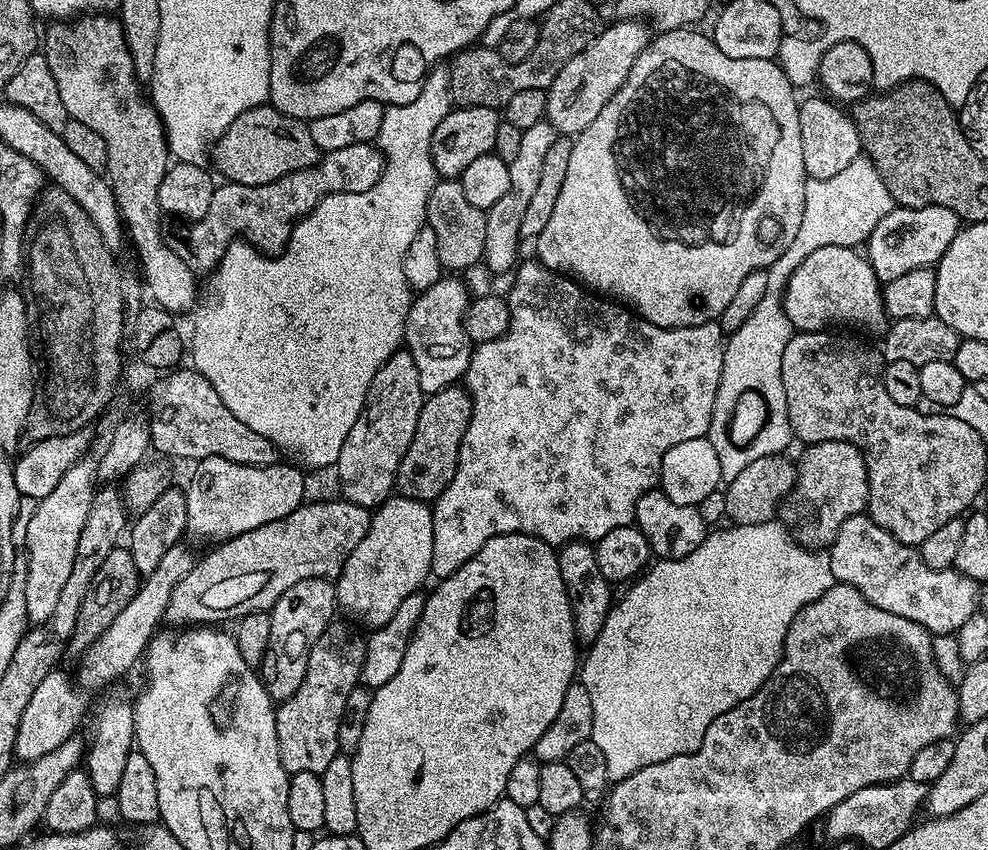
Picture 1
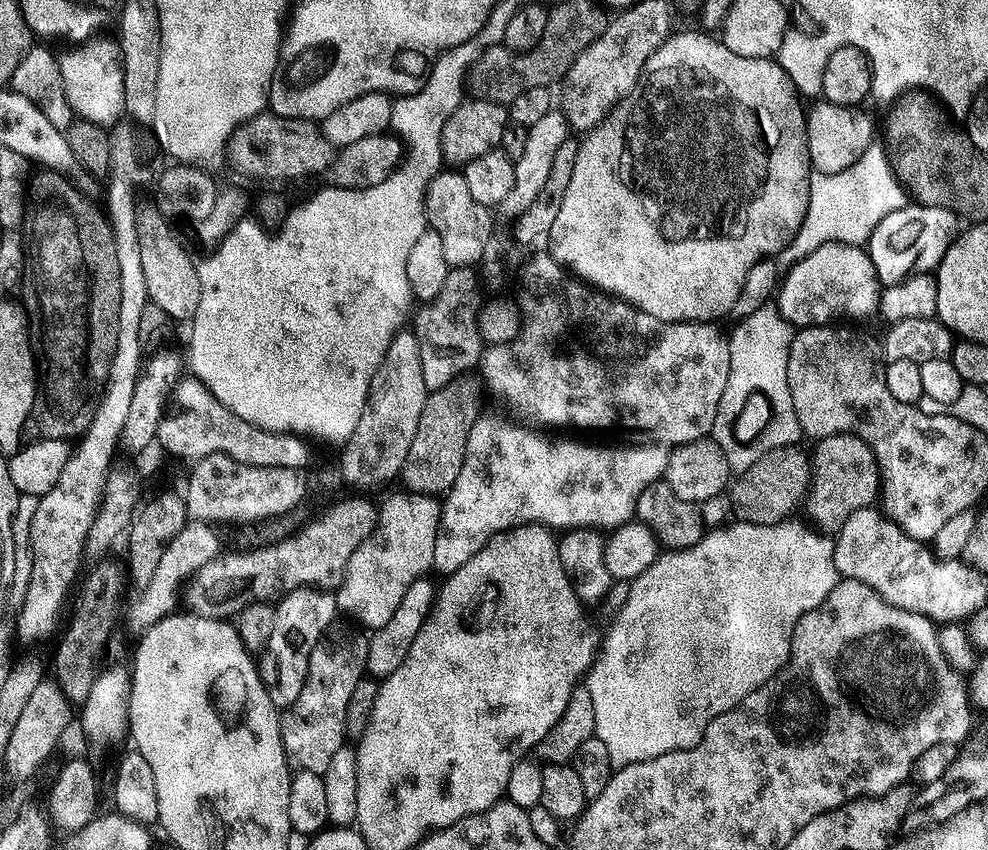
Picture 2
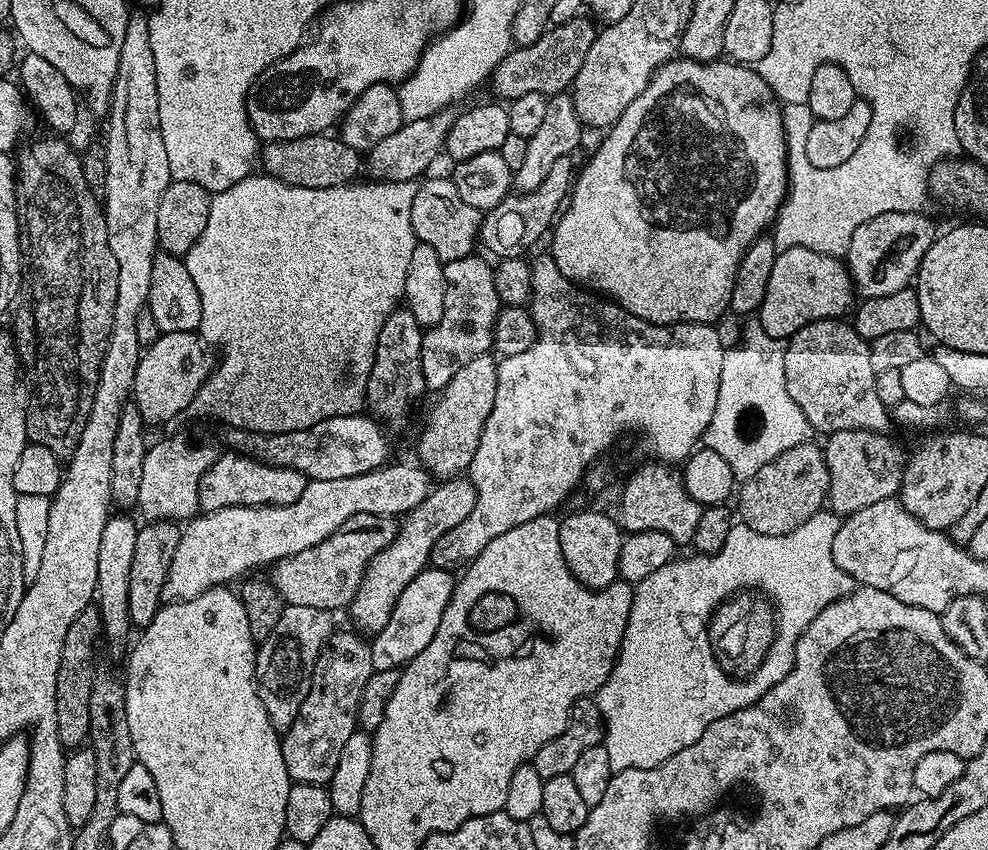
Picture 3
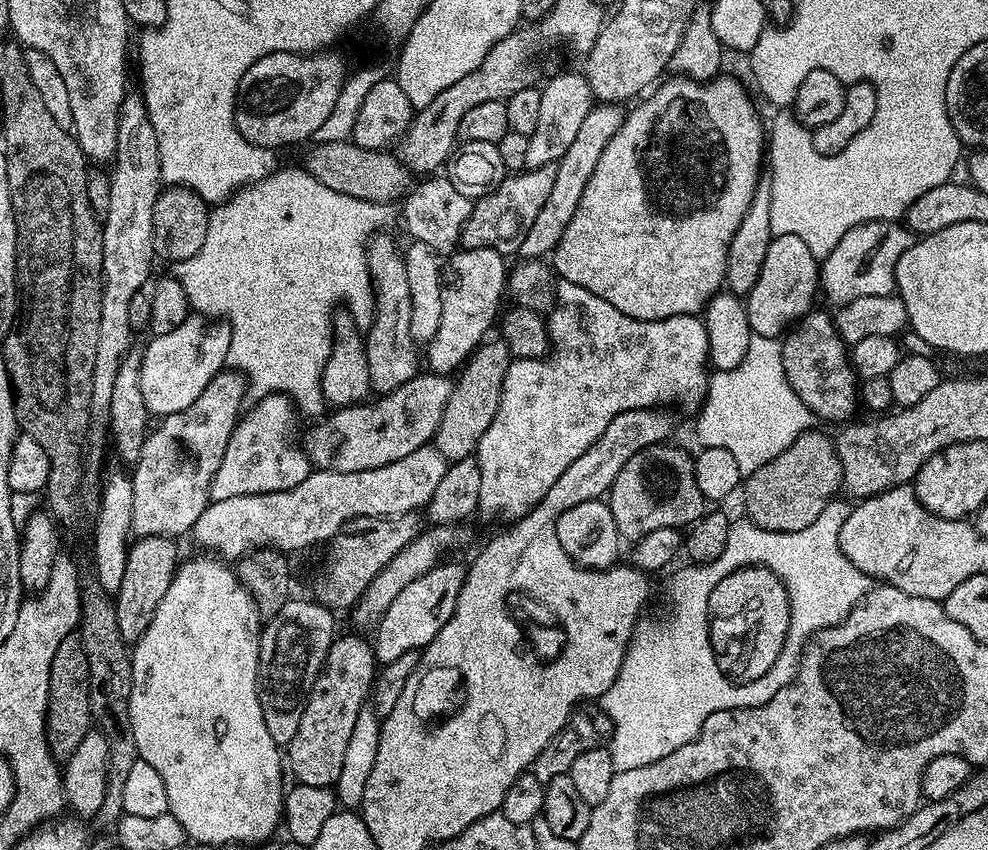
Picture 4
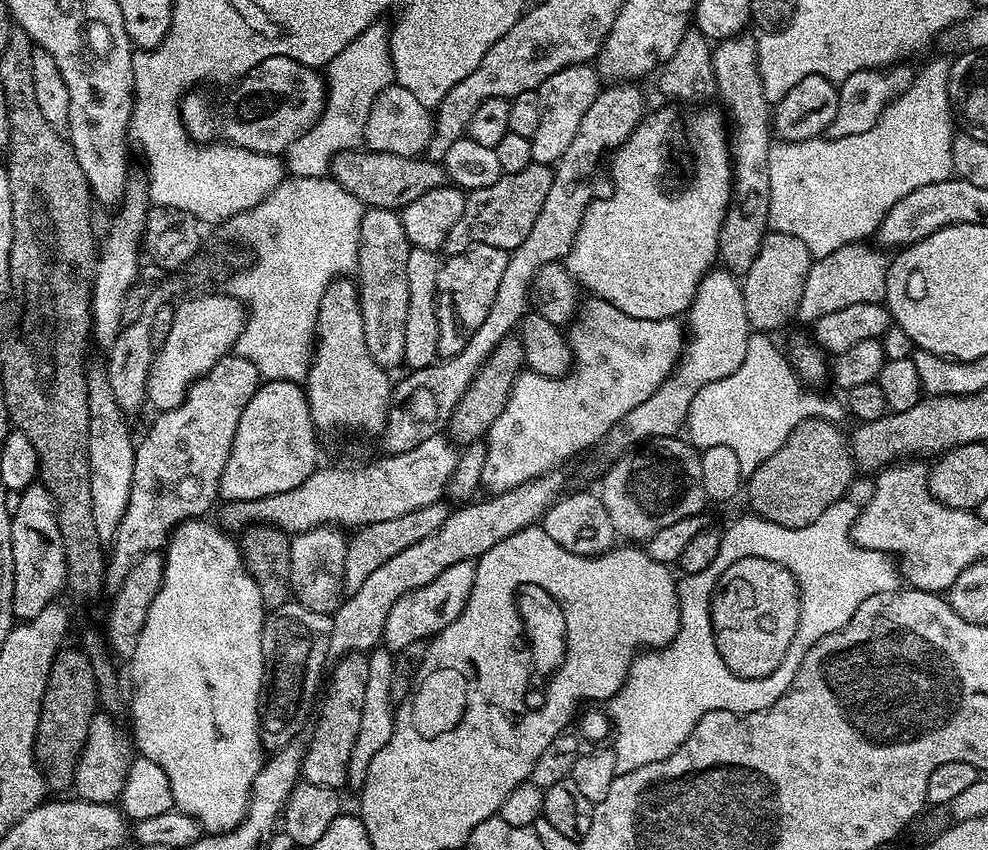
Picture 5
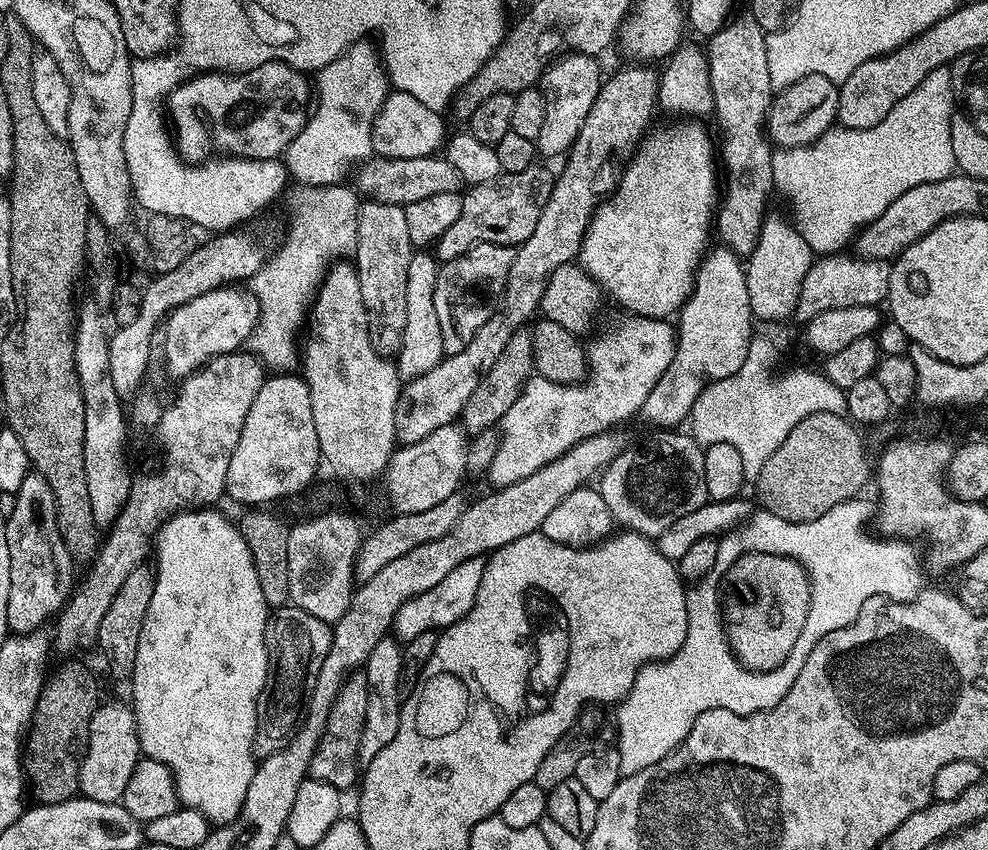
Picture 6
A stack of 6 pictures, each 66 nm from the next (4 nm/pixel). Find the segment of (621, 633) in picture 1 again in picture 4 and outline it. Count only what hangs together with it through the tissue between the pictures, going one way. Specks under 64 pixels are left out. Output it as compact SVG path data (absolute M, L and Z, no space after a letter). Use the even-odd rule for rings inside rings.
M837 498L829 502L826 510L806 526L806 530L794 530L793 532L771 532L765 528L759 528L751 522L733 523L730 530L730 538L726 538L726 550L714 558L709 564L689 563L688 568L680 568L672 576L668 584L668 592L672 595L672 609L668 612L668 621L665 624L637 623L632 632L632 640L628 643L628 649L624 655L622 666L618 670L618 678L610 690L602 697L604 712L612 719L612 744L610 751L614 758L614 770L625 772L634 770L638 766L650 766L666 754L674 754L686 742L690 742L700 732L700 727L718 710L730 710L731 708L757 708L782 686L786 686L794 678L794 674L800 668L804 647L808 641L821 632L823 628L829 628L841 622L848 616L848 611L859 604L870 590L870 577L850 562L850 558L842 560L838 556L840 549L840 531L842 522L846 522L850 511L847 499ZM759 566L769 568L786 586L790 598L790 630L786 634L786 642L782 646L782 654L778 654L778 662L749 684L738 684L728 679L712 653L710 638L708 637L708 603L714 586L720 581L721 576L729 576L739 568Z

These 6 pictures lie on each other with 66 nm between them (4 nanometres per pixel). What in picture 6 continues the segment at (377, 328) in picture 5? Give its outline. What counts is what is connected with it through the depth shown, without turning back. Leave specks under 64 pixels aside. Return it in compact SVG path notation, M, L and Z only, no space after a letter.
M373 198L365 199L359 205L356 213L354 267L362 286L370 342L386 357L400 351L402 330L406 328L406 274L410 271L413 251L410 234L406 231L406 214L401 205L387 204Z

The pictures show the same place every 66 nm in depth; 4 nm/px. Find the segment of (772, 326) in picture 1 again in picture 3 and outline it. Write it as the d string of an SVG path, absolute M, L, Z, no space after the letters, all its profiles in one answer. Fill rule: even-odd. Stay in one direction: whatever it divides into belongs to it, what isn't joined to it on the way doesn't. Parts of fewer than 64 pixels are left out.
M759 326L748 328L744 332L744 341L737 348L729 347L724 354L722 362L722 382L718 382L718 388L728 388L728 386L746 386L748 392L758 392L760 404L768 402L770 408L764 414L764 424L762 432L748 440L740 442L738 448L728 448L721 455L726 458L733 468L736 478L747 478L753 476L766 462L778 458L790 446L809 443L813 439L814 430L810 422L806 422L806 414L798 410L798 402L790 398L790 390L786 390L786 374L784 373L784 345L785 341L775 340L770 334L766 334ZM762 392L762 396L760 396ZM764 394L770 394L770 400L762 400ZM786 398L786 418L782 416L782 406Z

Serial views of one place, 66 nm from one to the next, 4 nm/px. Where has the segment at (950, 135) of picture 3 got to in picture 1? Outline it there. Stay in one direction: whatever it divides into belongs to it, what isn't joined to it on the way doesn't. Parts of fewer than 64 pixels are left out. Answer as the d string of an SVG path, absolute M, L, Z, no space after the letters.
M862 154L846 170L834 174L834 178L812 180L804 194L802 210L802 226L798 226L798 234L786 250L780 255L784 260L796 260L796 268L806 262L814 250L822 250L822 246L842 244L860 246L872 235L872 231L890 214L894 207L892 191L880 176L880 169L872 163L867 155Z

